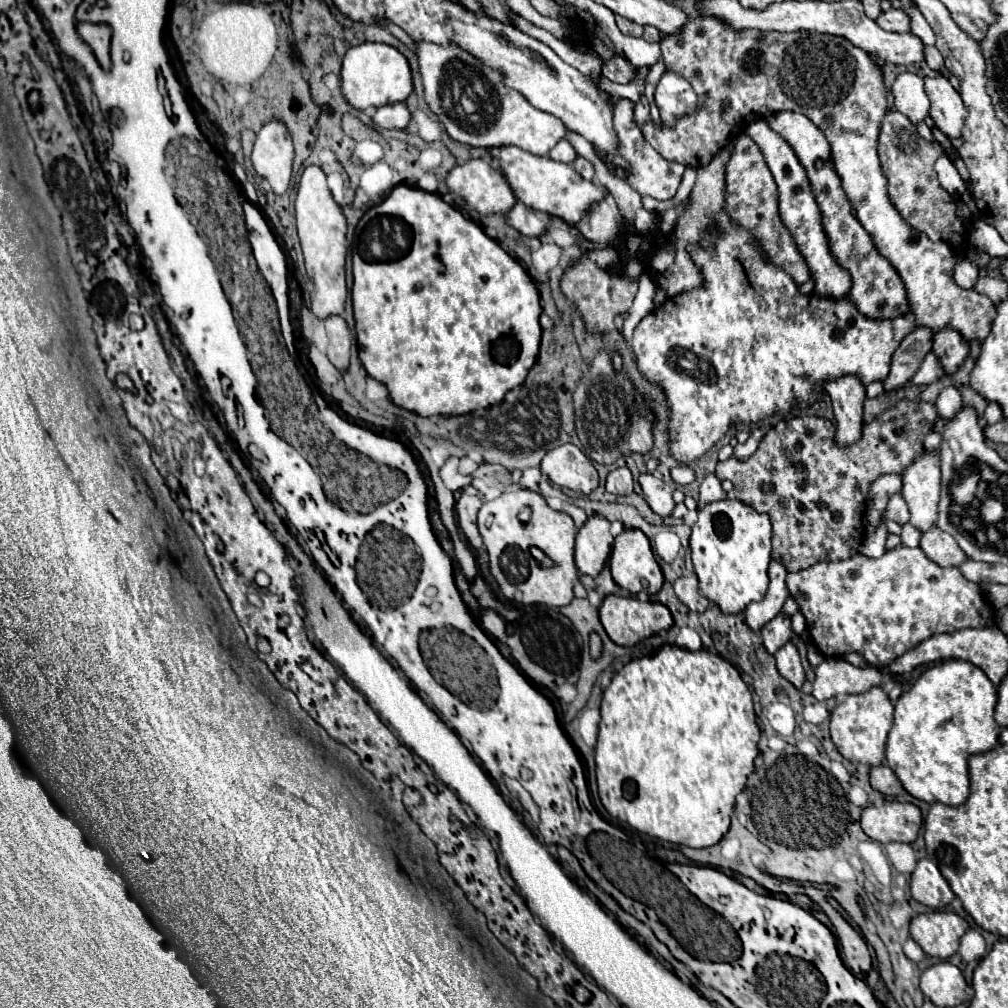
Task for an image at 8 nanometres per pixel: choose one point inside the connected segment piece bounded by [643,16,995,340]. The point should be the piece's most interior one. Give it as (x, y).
(739, 77)

